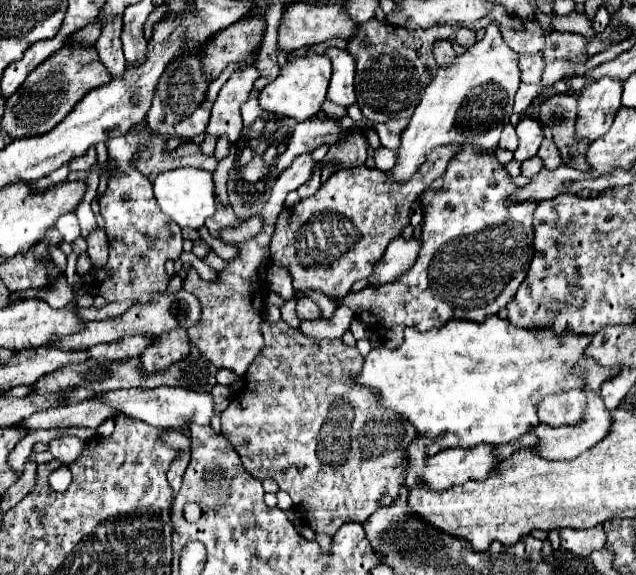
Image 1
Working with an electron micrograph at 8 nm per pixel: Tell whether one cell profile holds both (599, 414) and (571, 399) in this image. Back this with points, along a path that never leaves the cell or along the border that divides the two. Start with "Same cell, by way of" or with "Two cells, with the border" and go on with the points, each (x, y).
Two cells, with the border (539, 423), (544, 423), (557, 429), (565, 425), (576, 425), (577, 421), (581, 421), (584, 417), (585, 390)

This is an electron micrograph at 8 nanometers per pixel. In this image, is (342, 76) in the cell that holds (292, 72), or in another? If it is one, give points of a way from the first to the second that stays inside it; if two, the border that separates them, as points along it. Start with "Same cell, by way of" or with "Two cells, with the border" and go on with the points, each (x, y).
Two cells, with the border (323, 55), (327, 56), (331, 60), (333, 70), (330, 85), (328, 86), (327, 98)

